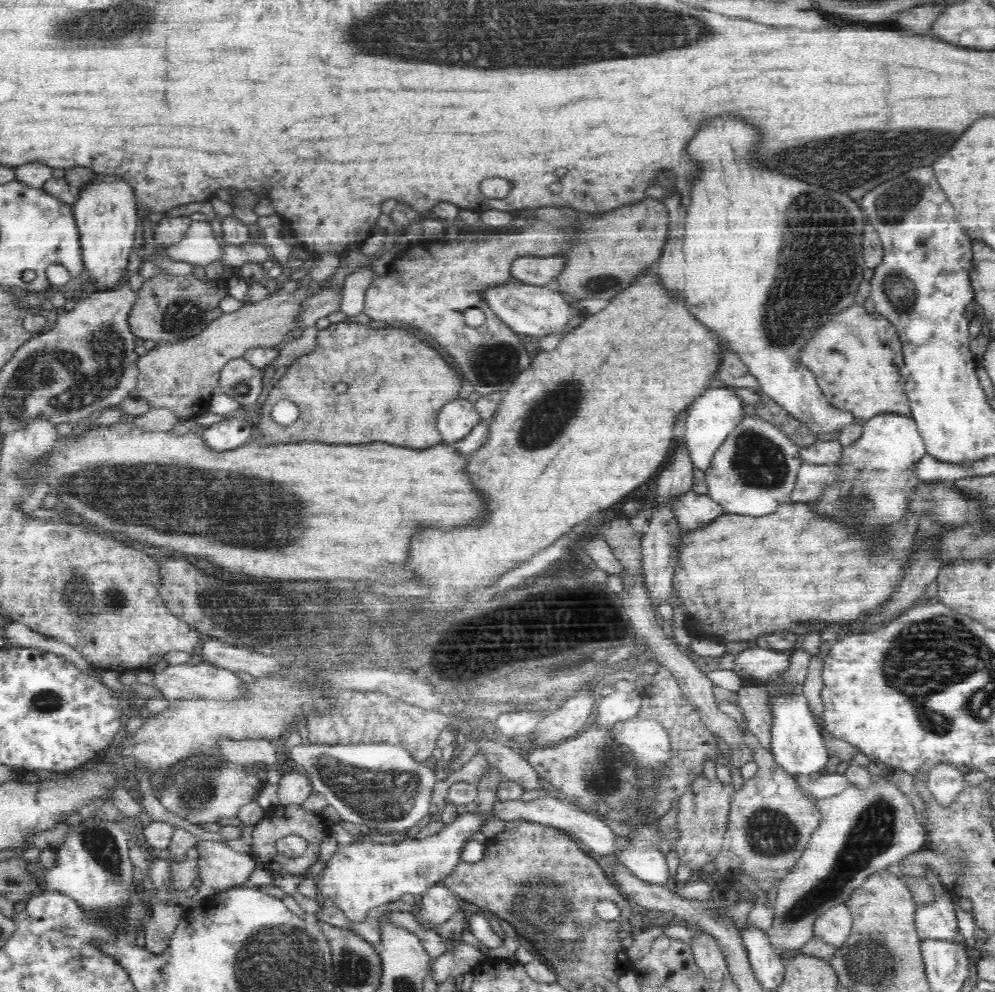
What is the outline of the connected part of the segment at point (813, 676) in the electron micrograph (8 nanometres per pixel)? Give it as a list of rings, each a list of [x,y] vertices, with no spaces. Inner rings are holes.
[[[822,639],[817,655],[814,655],[810,660],[806,681],[802,686],[805,698],[808,701],[808,705],[810,705],[810,711],[814,713],[814,719],[818,719],[819,724],[823,721],[821,693],[824,690],[824,682],[821,674],[823,671],[823,660],[828,652],[830,652],[830,642]]]

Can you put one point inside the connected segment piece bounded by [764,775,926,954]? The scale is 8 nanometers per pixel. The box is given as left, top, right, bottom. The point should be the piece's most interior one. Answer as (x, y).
(862, 830)

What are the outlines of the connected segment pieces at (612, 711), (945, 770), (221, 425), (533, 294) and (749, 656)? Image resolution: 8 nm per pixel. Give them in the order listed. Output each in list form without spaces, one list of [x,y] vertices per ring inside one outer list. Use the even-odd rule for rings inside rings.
[[[614,692],[610,696],[599,696],[597,699],[598,713],[594,723],[600,725],[612,725],[620,720],[630,719],[637,716],[640,710],[643,696],[634,694],[622,694]]]
[[[940,762],[930,768],[926,778],[927,789],[940,805],[948,805],[967,786],[959,768],[947,762]]]
[[[247,417],[220,421],[202,429],[203,439],[210,448],[218,452],[238,448],[251,441],[250,425],[252,423]]]
[[[512,280],[484,292],[484,299],[496,316],[504,321],[512,331],[523,339],[541,339],[551,334],[567,333],[576,328],[586,313],[579,307],[572,307],[568,298],[560,292],[554,292],[545,286],[534,286]]]
[[[750,648],[735,656],[732,670],[741,678],[750,683],[758,681],[764,683],[770,680],[774,674],[780,674],[790,664],[790,656],[783,651],[764,650],[764,648]]]

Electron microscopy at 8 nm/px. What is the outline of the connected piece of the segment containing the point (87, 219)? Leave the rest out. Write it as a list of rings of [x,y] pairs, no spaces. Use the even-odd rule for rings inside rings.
[[[108,175],[97,176],[89,182],[78,195],[72,210],[80,245],[82,245],[82,262],[96,286],[104,290],[106,286],[114,286],[128,264],[128,254],[132,252],[136,226],[138,226],[138,207],[136,207],[134,191],[130,185],[120,178],[110,178]]]

